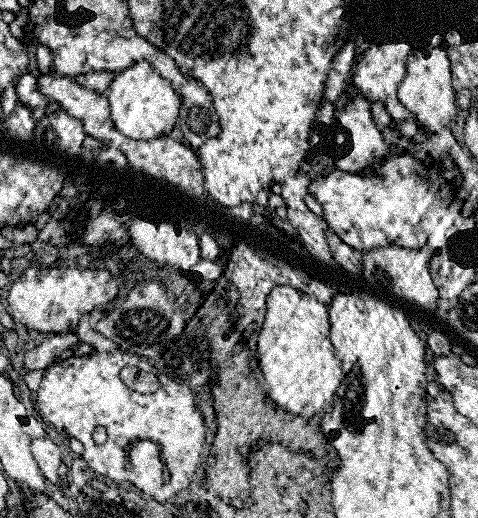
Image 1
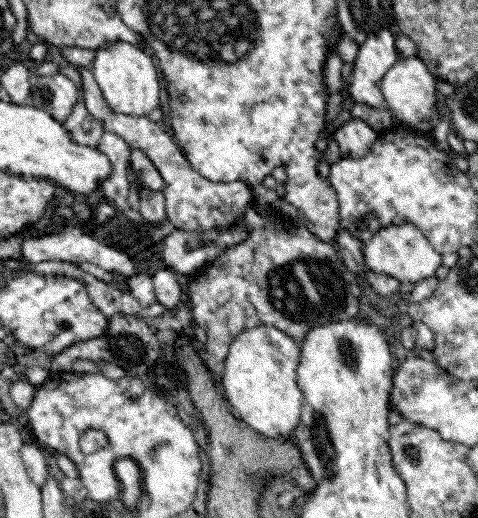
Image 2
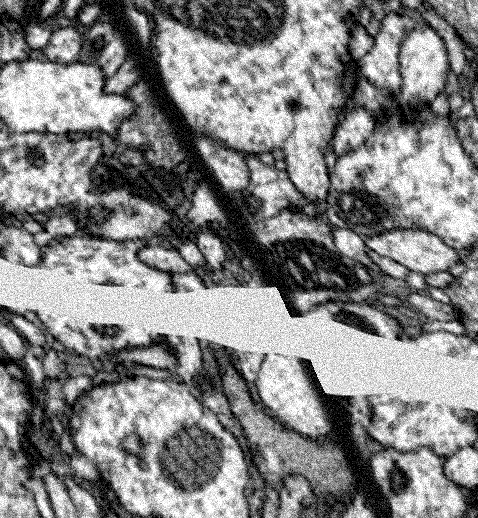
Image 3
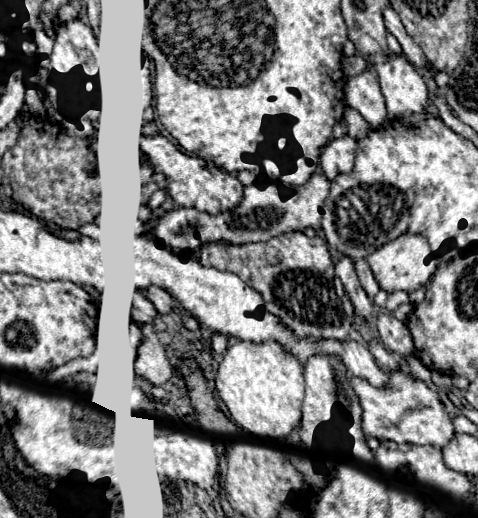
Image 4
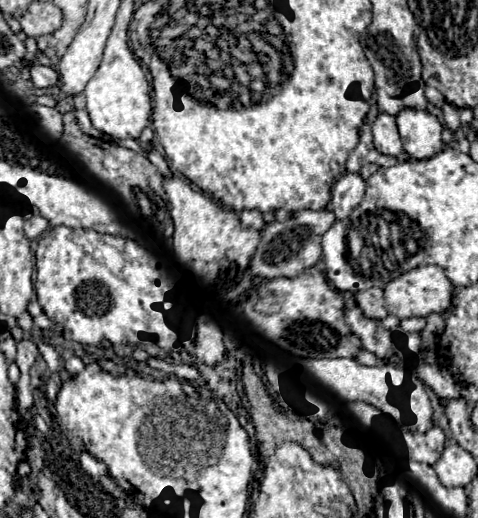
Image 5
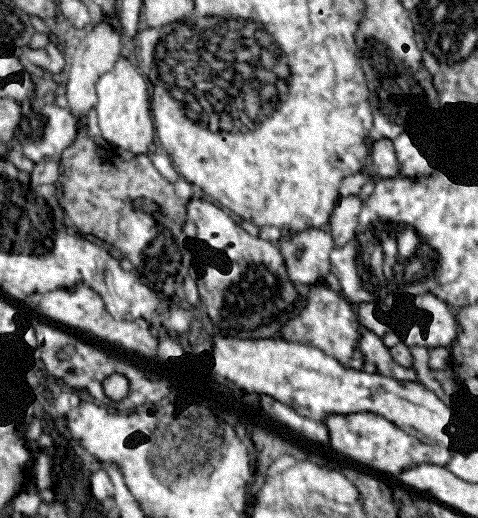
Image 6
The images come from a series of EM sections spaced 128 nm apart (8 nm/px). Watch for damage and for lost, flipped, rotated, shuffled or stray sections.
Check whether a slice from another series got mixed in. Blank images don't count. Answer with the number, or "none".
none

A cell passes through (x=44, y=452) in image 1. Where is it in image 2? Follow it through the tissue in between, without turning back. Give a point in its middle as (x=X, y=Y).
(x=59, y=517)

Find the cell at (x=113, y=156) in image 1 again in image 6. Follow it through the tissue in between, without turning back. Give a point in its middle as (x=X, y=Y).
(x=42, y=173)

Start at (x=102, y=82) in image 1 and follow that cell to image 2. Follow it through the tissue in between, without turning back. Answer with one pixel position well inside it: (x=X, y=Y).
(x=77, y=57)

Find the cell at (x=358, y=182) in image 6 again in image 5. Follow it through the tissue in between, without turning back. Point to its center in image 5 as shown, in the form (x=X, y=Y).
(x=365, y=153)

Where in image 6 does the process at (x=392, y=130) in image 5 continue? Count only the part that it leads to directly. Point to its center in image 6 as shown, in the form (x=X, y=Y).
(x=384, y=156)

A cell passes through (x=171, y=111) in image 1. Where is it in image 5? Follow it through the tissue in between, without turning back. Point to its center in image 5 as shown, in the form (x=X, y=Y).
(x=117, y=97)

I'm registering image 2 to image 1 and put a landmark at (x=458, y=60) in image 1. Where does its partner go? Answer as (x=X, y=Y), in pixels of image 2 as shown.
(x=442, y=56)

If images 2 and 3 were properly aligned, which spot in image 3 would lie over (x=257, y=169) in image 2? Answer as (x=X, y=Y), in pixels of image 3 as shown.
(x=262, y=141)

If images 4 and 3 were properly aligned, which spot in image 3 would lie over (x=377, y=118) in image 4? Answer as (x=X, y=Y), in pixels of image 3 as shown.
(x=389, y=106)

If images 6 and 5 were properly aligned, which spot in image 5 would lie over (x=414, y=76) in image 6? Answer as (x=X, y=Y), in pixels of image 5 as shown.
(x=418, y=70)

